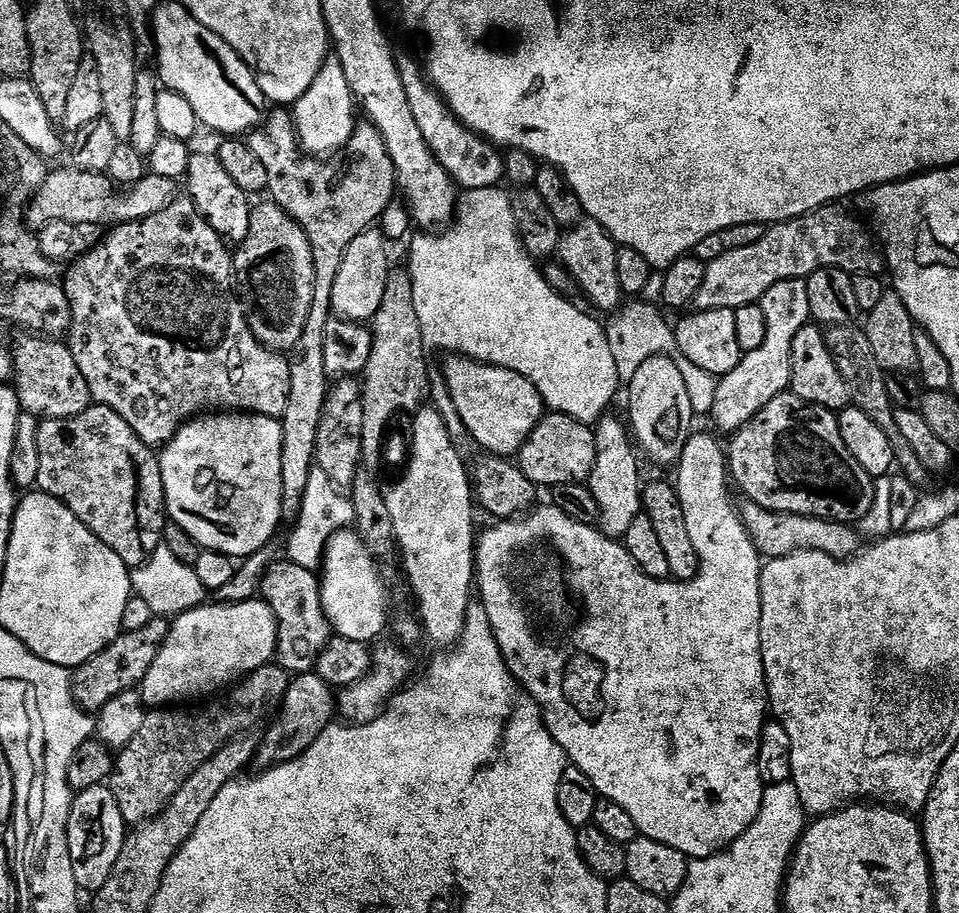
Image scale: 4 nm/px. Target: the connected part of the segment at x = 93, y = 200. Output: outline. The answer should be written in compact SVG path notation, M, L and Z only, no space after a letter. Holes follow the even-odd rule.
M66 166L49 171L48 177L34 194L26 209L26 223L29 228L39 230L51 224L100 224L105 220L108 226L133 224L139 220L166 210L166 206L178 199L177 181L145 174L130 190L118 190L107 175L99 172L83 172L80 168ZM118 191L118 192L116 192Z

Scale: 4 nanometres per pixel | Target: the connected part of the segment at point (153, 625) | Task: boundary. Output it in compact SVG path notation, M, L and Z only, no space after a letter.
M154 618L142 626L142 630L121 631L114 642L110 642L94 658L75 669L72 677L72 697L76 705L89 714L99 713L101 708L110 702L110 698L118 698L118 694L133 691L146 678L147 671L158 658L159 651L168 638L169 621L164 618Z

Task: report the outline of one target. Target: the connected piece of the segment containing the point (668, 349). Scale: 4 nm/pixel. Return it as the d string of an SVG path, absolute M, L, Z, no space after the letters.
M632 300L617 309L607 319L605 332L621 383L627 384L632 381L634 374L646 359L654 356L669 356L681 371L682 378L685 379L686 392L690 397L693 413L698 416L709 415L714 404L717 379L708 371L699 369L685 356L679 355L675 329L670 322L669 324L666 322L661 313L663 314L663 311L655 304L649 304L643 300Z

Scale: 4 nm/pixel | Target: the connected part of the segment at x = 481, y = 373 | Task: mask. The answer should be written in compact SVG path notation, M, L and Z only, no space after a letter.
M449 355L444 364L442 379L450 398L458 410L458 418L466 426L469 437L484 447L485 453L512 458L530 438L534 426L544 415L544 399L535 379L523 372L515 372L502 366L482 364L479 360Z

